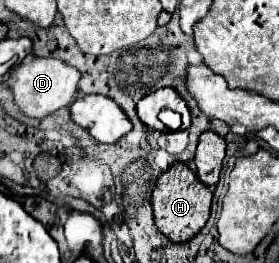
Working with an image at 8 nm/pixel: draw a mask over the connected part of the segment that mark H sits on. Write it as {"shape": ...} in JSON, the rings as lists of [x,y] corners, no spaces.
{"shape":[[[174,163],[166,173],[160,175],[152,191],[152,207],[156,227],[174,243],[190,241],[208,221],[212,191],[202,185],[196,173],[186,163]]]}

